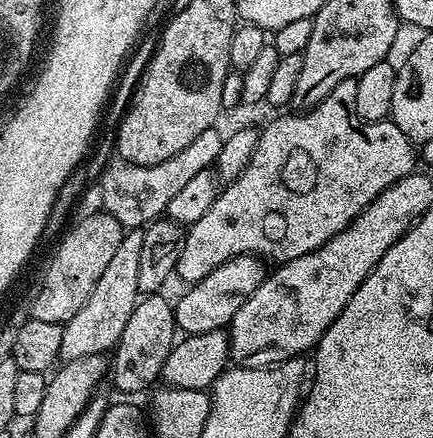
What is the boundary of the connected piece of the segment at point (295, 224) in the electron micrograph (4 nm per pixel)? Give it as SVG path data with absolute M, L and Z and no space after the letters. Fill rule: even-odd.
M353 79L341 81L311 111L283 114L287 115L260 130L253 161L245 165L245 173L220 190L201 221L186 228L181 257L175 266L175 275L183 278L184 284L201 281L217 265L238 255L258 255L264 261L275 259L276 264L305 257L337 237L389 185L416 170L416 148L395 123L366 123L357 117L357 85Z

